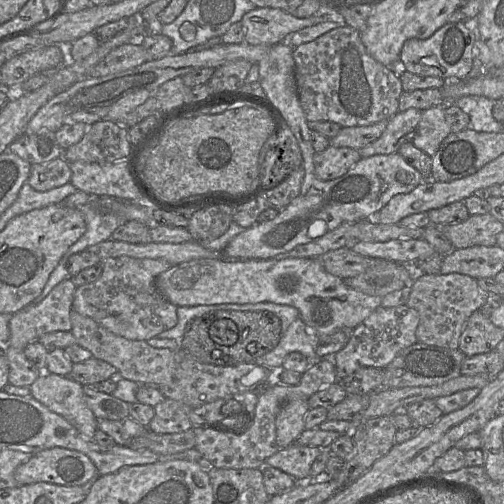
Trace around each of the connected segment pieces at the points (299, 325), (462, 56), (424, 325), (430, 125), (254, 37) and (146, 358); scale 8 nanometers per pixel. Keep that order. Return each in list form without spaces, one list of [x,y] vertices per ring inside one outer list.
[[[300,318],[293,321],[287,328],[278,345],[267,354],[257,358],[255,363],[271,369],[284,369],[283,361],[291,352],[303,354],[309,361],[309,366],[322,358],[316,353],[318,336]]]
[[[447,22],[427,39],[411,38],[404,42],[400,61],[406,71],[421,76],[436,76],[443,79],[465,79],[473,67],[472,49],[475,34],[462,22]]]
[[[460,273],[424,274],[414,280],[407,306],[419,314],[416,329],[417,342],[445,347],[459,348],[459,338],[470,316],[490,303],[488,292],[479,287],[477,280]]]
[[[435,106],[422,111],[415,136],[411,143],[433,157],[451,129],[445,119],[445,106]]]
[[[256,7],[245,13],[240,22],[244,28],[245,43],[273,46],[291,33],[327,22],[327,16],[297,18],[279,8]]]
[[[73,309],[70,320],[72,324],[71,333],[76,338],[76,342],[88,349],[95,358],[114,366],[118,376],[140,385],[156,387],[169,383],[173,379],[176,370],[176,351],[167,348],[154,348],[145,340],[130,340],[118,336],[99,325],[92,318],[83,316]]]

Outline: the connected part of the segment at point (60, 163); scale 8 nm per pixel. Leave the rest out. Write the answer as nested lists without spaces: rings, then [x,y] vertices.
[[[61,157],[46,163],[32,165],[27,182],[34,190],[46,192],[69,183],[71,176],[69,163]]]

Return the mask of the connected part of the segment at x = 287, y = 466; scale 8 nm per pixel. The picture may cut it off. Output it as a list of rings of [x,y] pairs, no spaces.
[[[298,443],[280,448],[266,459],[266,465],[278,468],[290,475],[297,482],[309,480],[312,463],[322,451],[316,446],[305,446]]]

